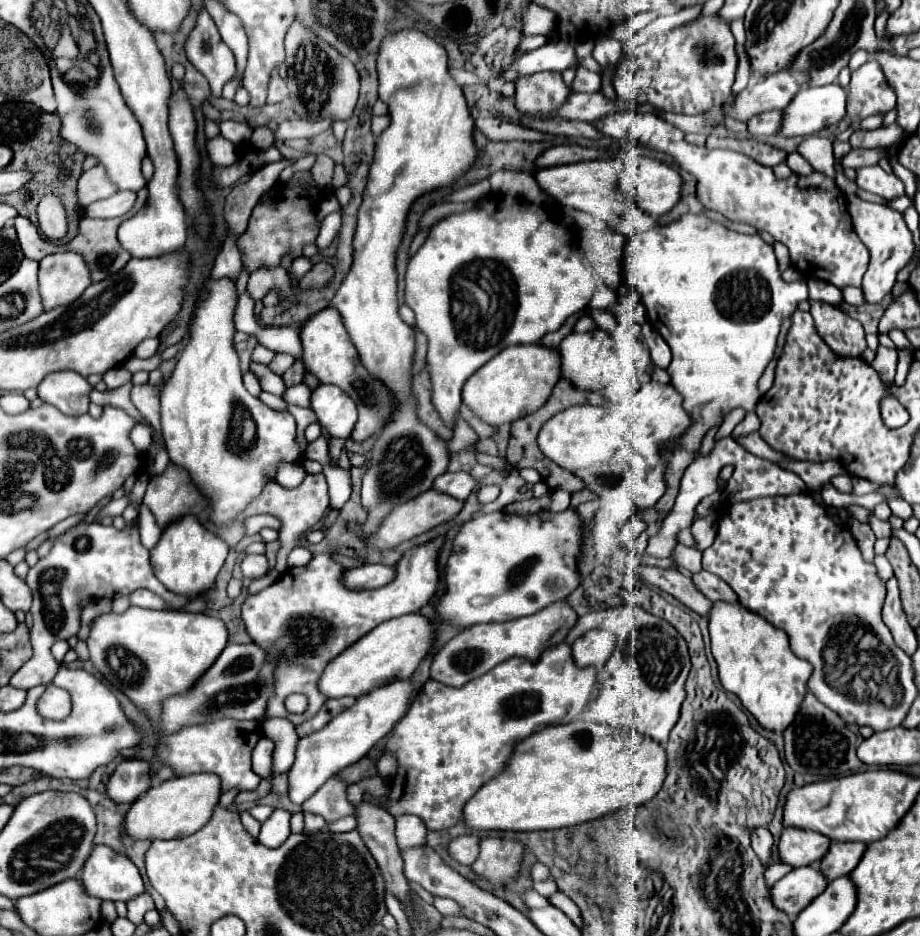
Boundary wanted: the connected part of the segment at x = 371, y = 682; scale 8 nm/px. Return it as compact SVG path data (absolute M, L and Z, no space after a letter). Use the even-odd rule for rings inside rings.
M410 613L384 621L376 629L366 633L362 639L358 639L354 645L344 649L324 667L318 679L318 689L328 699L338 699L338 697L358 699L378 687L390 685L394 681L402 681L416 671L416 667L428 653L432 639L434 639L434 627L420 613L414 615Z

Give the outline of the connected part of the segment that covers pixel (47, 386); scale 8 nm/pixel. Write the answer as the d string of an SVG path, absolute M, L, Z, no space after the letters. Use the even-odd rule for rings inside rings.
M50 373L50 377L38 385L38 397L64 415L84 415L88 413L92 389L86 377L78 373Z

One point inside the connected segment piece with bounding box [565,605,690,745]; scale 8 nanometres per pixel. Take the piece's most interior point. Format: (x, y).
(647, 697)

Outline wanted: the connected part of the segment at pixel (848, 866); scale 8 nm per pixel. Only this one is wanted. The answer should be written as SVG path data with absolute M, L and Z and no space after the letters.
M832 843L828 853L820 859L820 871L826 881L848 875L860 861L866 845L864 843Z

